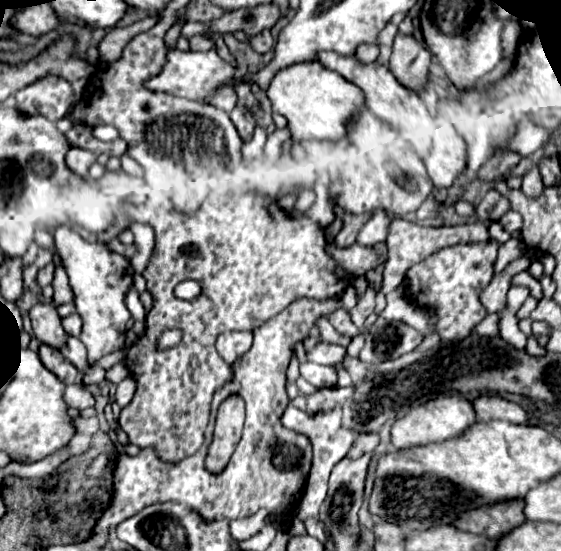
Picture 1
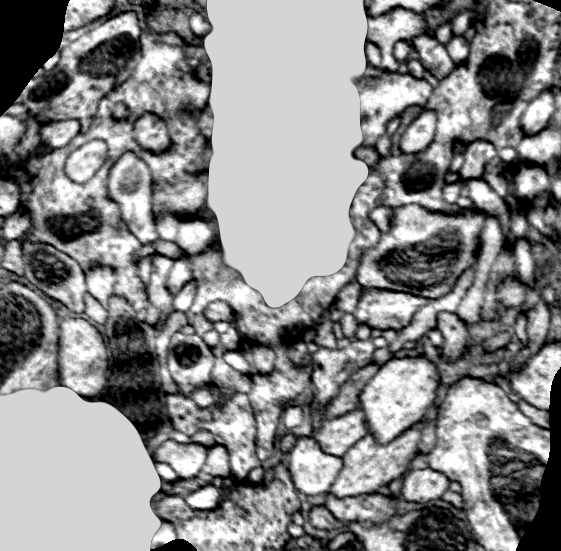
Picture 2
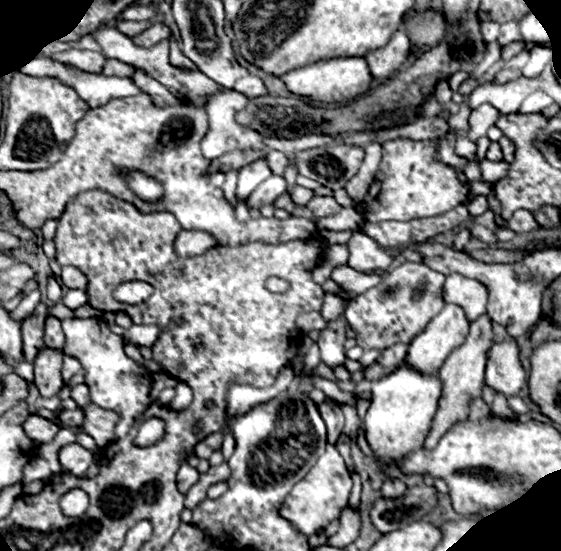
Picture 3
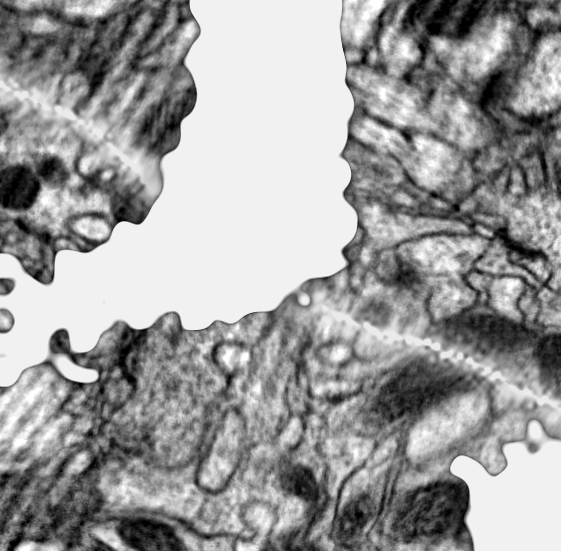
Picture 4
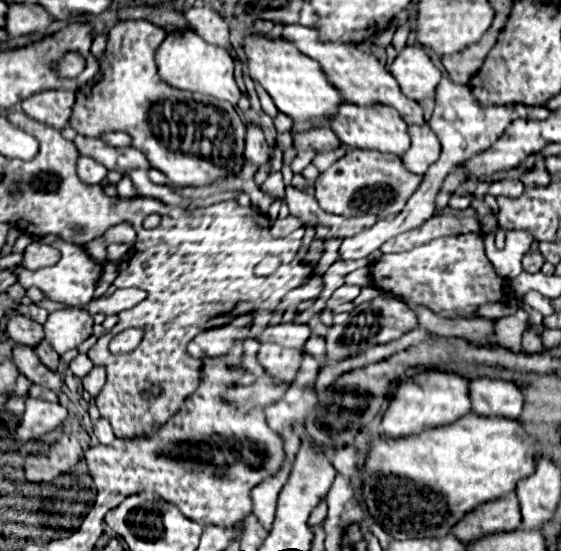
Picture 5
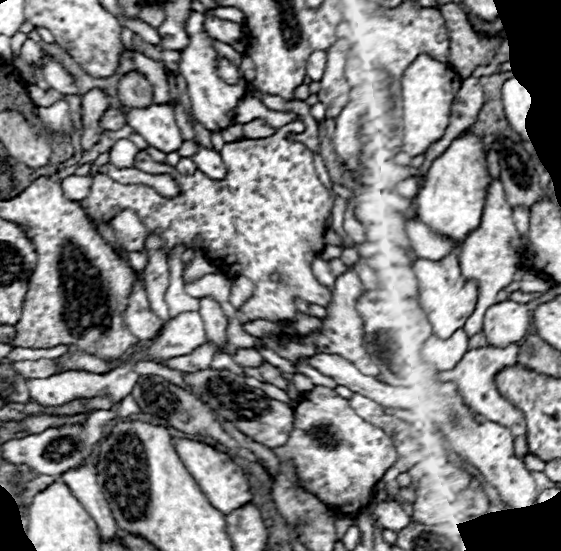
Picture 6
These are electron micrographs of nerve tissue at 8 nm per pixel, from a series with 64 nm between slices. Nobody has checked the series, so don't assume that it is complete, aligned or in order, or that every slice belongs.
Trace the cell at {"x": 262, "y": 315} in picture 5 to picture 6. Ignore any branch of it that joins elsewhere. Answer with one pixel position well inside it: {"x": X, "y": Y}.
{"x": 240, "y": 291}

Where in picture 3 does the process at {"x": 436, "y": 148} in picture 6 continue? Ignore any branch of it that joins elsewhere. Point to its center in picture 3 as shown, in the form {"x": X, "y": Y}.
{"x": 350, "y": 524}

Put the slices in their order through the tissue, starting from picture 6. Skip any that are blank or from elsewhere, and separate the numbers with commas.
6, 5, 3, 1, 4, 2

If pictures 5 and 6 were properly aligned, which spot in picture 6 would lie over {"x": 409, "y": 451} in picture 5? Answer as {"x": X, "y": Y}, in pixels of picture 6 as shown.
{"x": 170, "y": 473}

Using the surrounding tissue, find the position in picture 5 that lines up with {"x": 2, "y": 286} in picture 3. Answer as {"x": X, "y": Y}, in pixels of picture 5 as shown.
{"x": 39, "y": 414}

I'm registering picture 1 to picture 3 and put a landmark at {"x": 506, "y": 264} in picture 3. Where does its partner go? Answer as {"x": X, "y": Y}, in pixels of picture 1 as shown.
{"x": 491, "y": 163}

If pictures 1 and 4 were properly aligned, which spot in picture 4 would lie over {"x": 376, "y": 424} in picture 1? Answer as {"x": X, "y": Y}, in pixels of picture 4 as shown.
{"x": 384, "y": 435}

